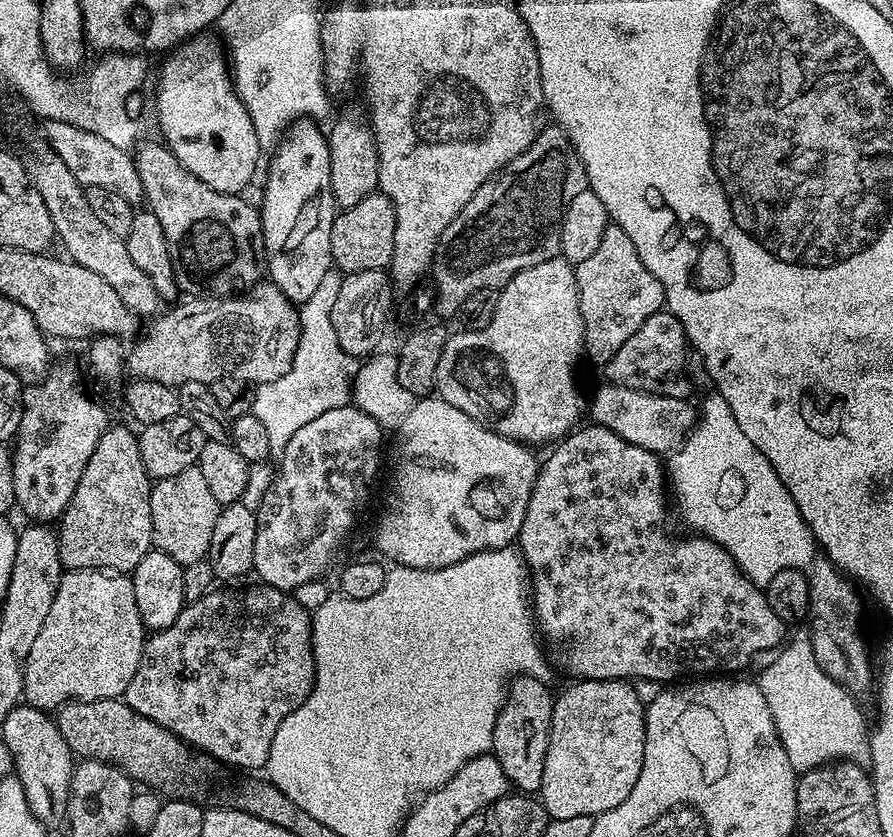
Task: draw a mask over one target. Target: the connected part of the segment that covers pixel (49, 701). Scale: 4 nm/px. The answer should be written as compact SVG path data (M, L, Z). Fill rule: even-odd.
M78 568L63 573L58 582L58 590L54 594L54 603L50 605L50 614L46 614L46 622L42 622L42 630L38 630L38 638L34 646L30 646L30 654L24 667L23 699L35 708L45 710L59 709L60 705L70 700L115 700L123 697L126 686L130 686L130 678L134 678L134 670L138 670L138 662L142 662L146 629L138 614L138 606L134 602L134 586L131 575L123 572L110 572L102 568Z

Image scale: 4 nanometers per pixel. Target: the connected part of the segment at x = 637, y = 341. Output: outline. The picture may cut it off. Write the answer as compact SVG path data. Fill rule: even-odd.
M667 310L655 312L620 347L618 354L606 365L607 379L630 390L642 390L650 394L662 394L670 398L685 398L693 391L687 372L687 356L690 349L688 336L677 316Z

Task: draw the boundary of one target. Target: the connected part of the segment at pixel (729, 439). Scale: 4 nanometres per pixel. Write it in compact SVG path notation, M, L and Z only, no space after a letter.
M719 394L704 397L704 405L701 403L698 408L696 427L666 460L666 476L670 481L675 507L676 504L680 507L685 522L692 527L689 529L721 544L755 584L767 586L774 574L787 568L811 569L813 560L818 556L818 542L802 518L794 498L790 498L790 490L786 490L766 454L762 454L762 450L758 450L746 434L742 434L742 426L738 426L738 418L734 418L730 402Z

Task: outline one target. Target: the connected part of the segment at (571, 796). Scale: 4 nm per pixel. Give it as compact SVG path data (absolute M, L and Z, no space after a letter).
M577 679L561 696L559 693L553 699L550 746L546 750L546 770L542 770L542 786L538 793L538 799L551 819L595 818L626 802L630 790L634 790L634 782L638 782L638 774L642 774L645 711L645 701L628 680Z

